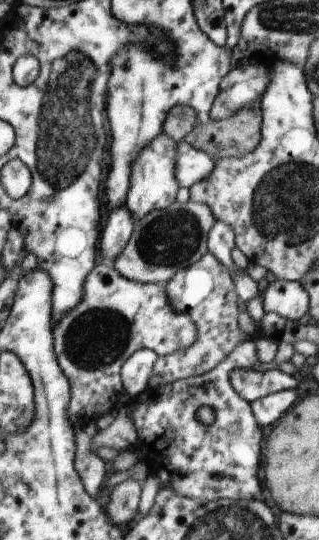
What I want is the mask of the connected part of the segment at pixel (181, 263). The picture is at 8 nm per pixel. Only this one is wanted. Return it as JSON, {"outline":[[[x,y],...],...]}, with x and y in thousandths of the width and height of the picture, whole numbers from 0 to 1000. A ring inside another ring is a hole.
{"outline":[[[586,372],[552,374],[527,387],[489,389],[451,400],[423,419],[414,441],[351,491],[389,515],[426,522],[527,531],[552,504],[618,485],[646,467],[652,426],[677,407],[646,378]]]}

